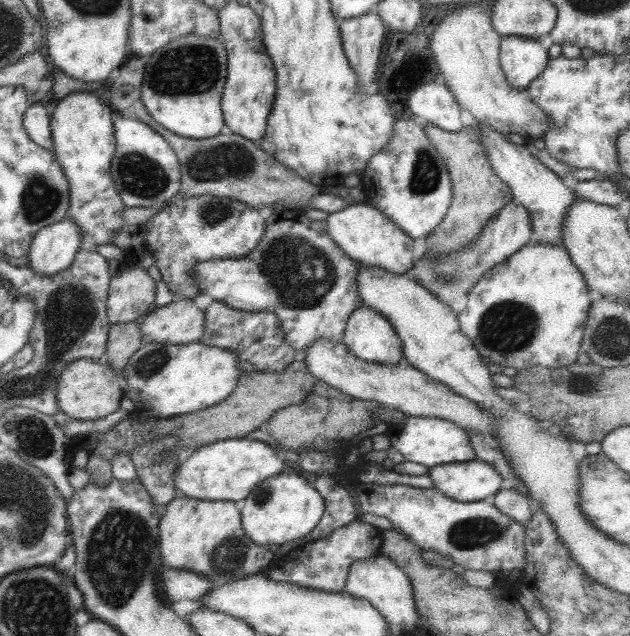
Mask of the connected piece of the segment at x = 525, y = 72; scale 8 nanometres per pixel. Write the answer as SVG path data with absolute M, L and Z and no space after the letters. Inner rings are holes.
M504 36L500 42L500 67L515 88L527 90L550 59L548 50L536 39Z

